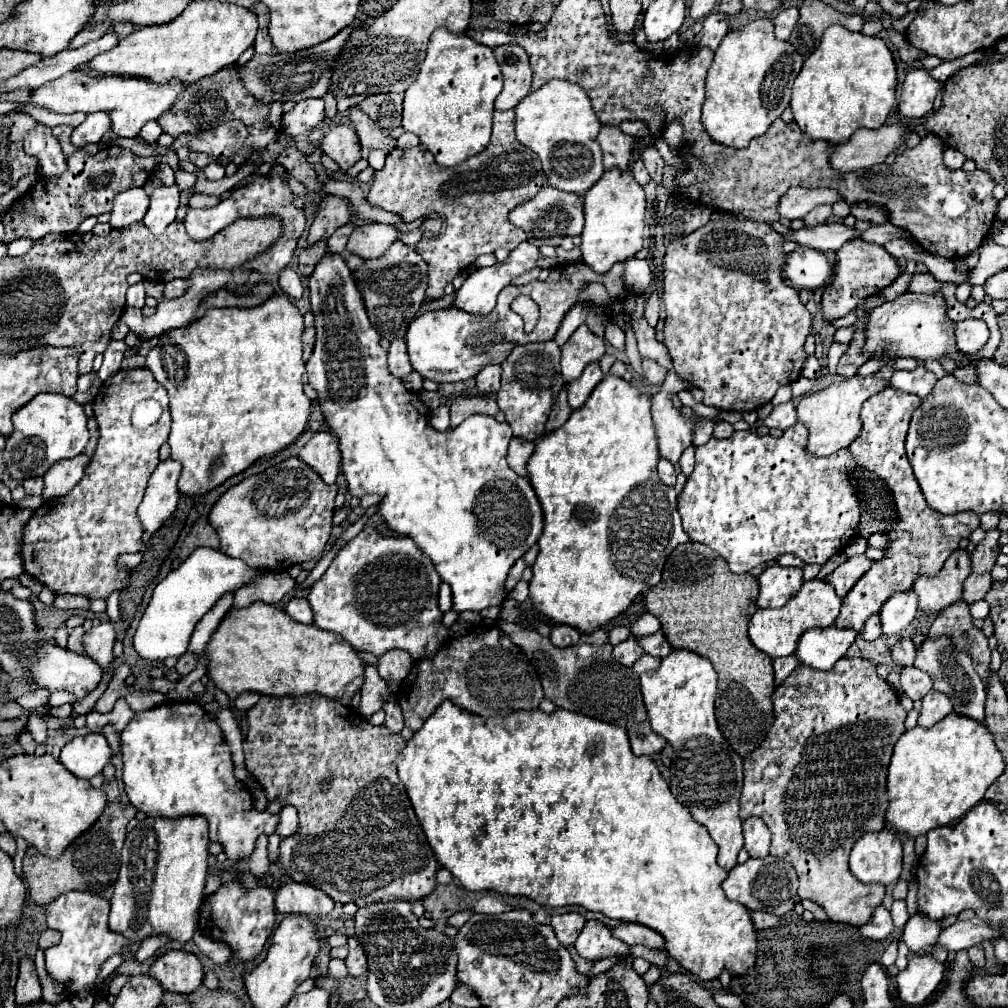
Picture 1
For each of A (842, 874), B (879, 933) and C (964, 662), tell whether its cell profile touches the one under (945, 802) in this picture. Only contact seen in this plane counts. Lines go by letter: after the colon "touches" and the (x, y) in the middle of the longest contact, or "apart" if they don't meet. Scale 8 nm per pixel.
A: touches (886, 777)
B: apart
C: touches (968, 718)

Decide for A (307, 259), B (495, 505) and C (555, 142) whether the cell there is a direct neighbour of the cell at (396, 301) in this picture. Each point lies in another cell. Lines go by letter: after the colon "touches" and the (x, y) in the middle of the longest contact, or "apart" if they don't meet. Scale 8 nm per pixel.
A: apart
B: touches (365, 306)
C: apart

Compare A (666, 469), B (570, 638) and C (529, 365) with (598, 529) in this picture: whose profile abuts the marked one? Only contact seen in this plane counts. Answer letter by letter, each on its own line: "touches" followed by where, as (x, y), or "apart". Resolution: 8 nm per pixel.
A: touches (659, 476)
B: touches (569, 627)
C: touches (538, 435)

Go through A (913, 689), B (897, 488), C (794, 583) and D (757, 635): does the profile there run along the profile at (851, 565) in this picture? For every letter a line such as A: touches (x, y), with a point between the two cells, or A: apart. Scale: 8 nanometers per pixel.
A: apart
B: touches (857, 580)
C: apart
D: touches (833, 587)

